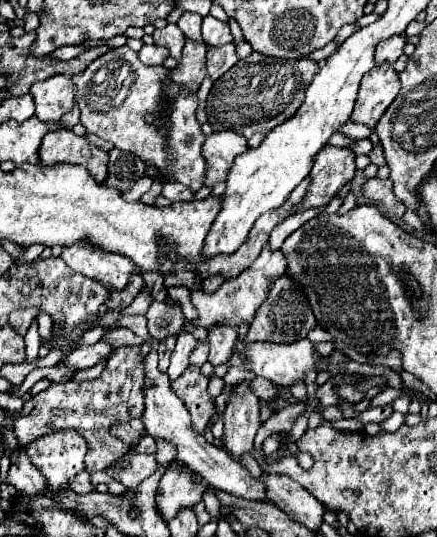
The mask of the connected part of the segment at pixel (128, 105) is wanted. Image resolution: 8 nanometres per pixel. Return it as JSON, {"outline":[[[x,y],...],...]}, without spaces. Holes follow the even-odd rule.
{"outline":[[[128,45],[108,51],[106,55],[92,61],[76,81],[76,103],[82,111],[80,123],[110,141],[116,149],[130,151],[142,161],[156,165],[166,181],[176,181],[196,193],[204,185],[206,159],[202,157],[202,141],[206,135],[200,129],[200,123],[194,117],[198,99],[190,89],[180,89],[178,97],[168,99],[168,85],[164,79],[170,75],[170,69],[164,65],[144,65],[138,59],[138,53]],[[146,113],[154,117],[164,117],[164,133],[160,127],[152,127],[146,121]]]}

